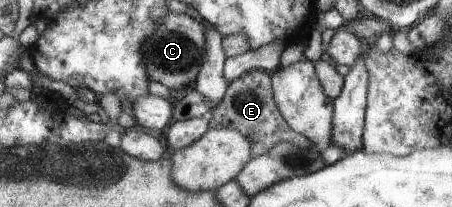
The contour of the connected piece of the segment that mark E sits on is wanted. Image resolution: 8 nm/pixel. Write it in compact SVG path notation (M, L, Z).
M254 69L232 80L224 100L207 114L208 128L227 126L246 135L251 142L251 154L255 157L269 153L275 145L282 142L303 150L318 147L310 138L292 129L286 122L275 98L273 76L268 70Z

